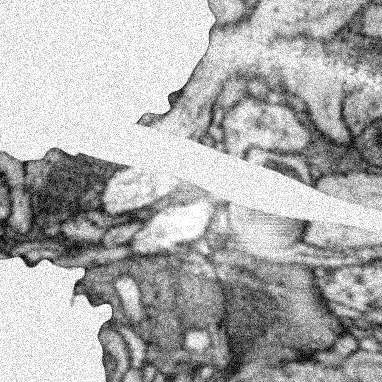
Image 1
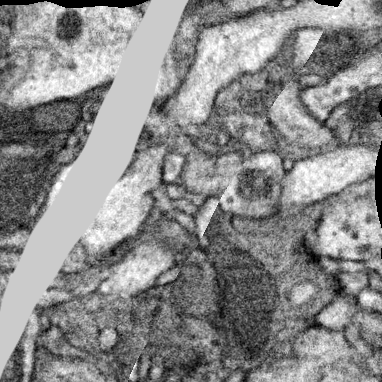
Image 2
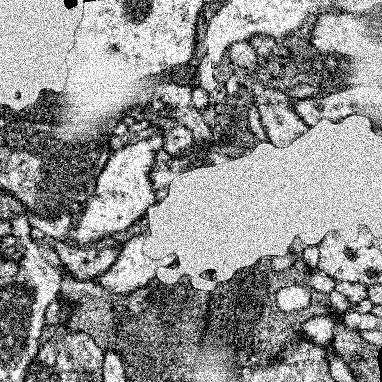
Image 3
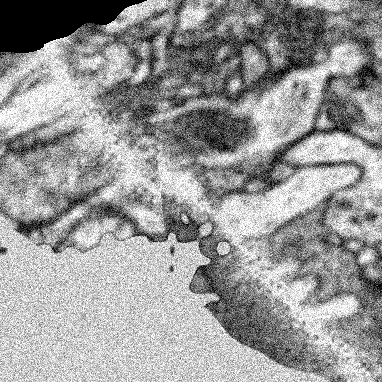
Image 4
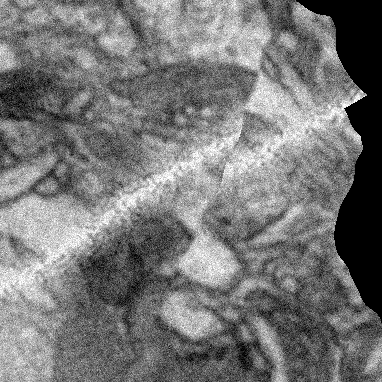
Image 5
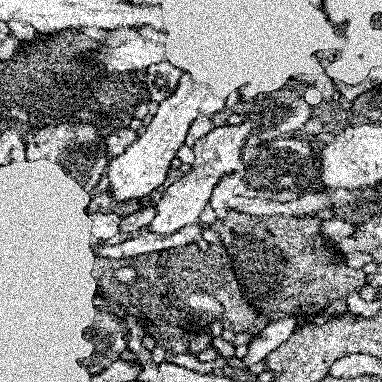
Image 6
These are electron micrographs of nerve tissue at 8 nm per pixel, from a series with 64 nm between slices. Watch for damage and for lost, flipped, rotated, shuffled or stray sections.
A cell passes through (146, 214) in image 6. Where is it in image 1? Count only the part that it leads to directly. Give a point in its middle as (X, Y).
(120, 234)

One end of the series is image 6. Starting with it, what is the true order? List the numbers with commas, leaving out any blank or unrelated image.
6, 1, 2, 3, 5, 4

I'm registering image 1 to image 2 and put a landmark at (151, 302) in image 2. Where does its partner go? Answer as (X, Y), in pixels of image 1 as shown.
(173, 271)

